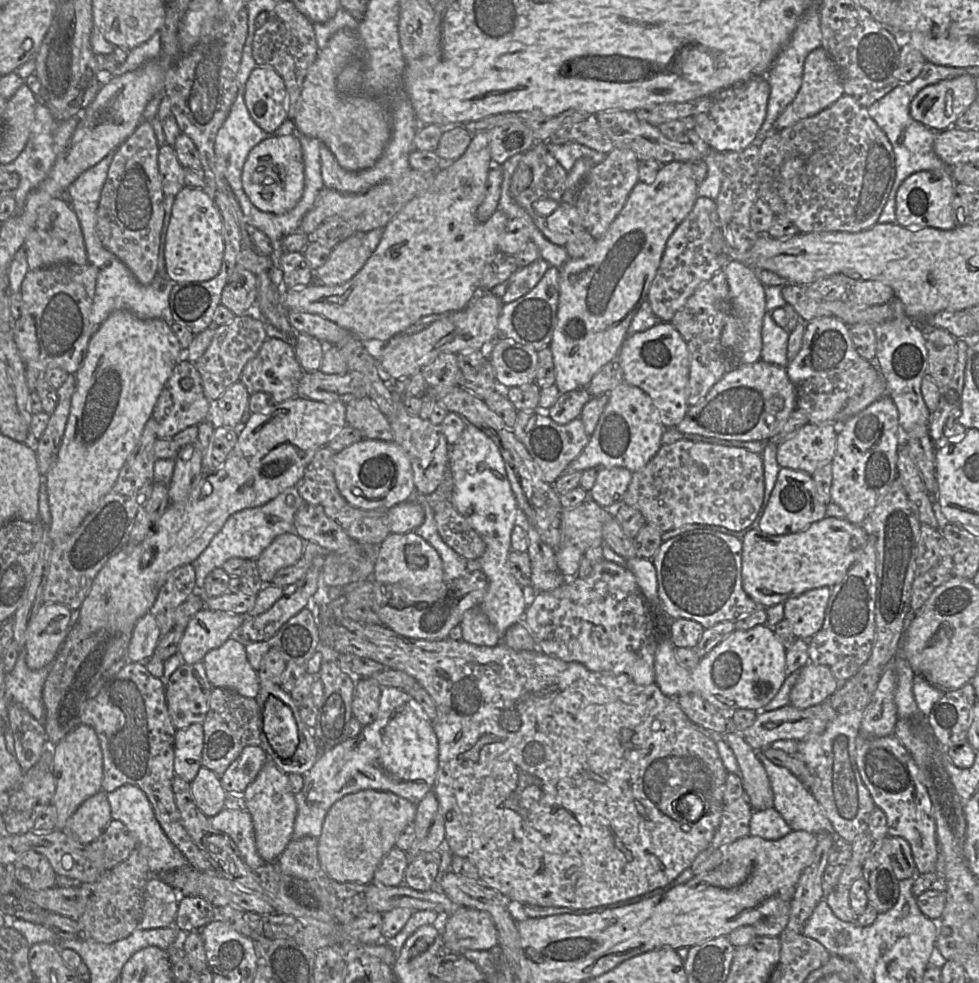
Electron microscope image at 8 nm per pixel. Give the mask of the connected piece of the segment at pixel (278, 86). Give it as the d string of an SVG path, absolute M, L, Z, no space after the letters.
M257 66L251 71L244 101L253 121L269 134L274 134L288 118L284 80L270 67Z

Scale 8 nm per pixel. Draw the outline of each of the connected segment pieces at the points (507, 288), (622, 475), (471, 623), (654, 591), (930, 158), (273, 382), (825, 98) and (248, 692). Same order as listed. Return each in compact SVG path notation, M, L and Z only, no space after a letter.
M541 257L532 264L518 268L507 280L490 292L503 303L512 302L530 292L544 276L550 264Z
M622 467L600 468L596 481L588 492L589 498L598 505L613 510L622 503L633 473Z
M480 605L467 610L459 626L463 641L480 646L495 646L501 642L502 635L489 622Z
M634 557L628 559L626 567L633 573L637 584L657 614L662 614L658 597L658 583L655 566L652 560Z
M918 76L911 82L899 83L885 96L867 108L871 118L890 141L896 161L895 182L883 211L879 216L879 223L896 223L896 194L903 181L910 175L919 171L950 170L934 151L933 142L935 139L935 132L914 120L910 115L911 101L922 89L923 80Z
M267 337L255 358L250 360L241 373L240 381L248 394L268 393L277 403L297 397L299 381L303 375L292 341Z
M817 48L805 58L801 87L793 101L776 119L773 130L784 129L804 118L813 116L831 106L843 95L844 89L835 63L823 48Z
M229 638L222 646L207 652L202 663L213 687L231 689L248 698L257 697L259 675L249 663L242 642Z

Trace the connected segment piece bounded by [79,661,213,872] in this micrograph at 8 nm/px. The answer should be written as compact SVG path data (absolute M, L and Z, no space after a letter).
M127 661L123 668L105 683L96 697L83 702L79 724L91 726L98 736L103 754L103 791L109 793L125 784L139 787L147 795L165 834L184 854L190 865L199 871L213 872L211 863L185 829L175 802L172 783L176 776L174 758L177 729L169 714L166 687L161 678L152 675L143 663Z

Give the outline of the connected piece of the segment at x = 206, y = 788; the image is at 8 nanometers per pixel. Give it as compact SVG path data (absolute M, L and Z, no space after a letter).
M202 766L190 786L196 805L207 817L225 808L226 790L212 770Z

